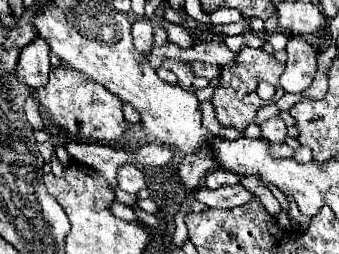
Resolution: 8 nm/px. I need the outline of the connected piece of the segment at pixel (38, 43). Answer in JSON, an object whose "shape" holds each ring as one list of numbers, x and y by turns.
{"shape":[[36,38,30,42,18,56,16,64,16,78,18,82,24,80,24,86,28,88,40,88,48,82,48,74,52,70,50,66,50,48,46,46,44,38]]}

